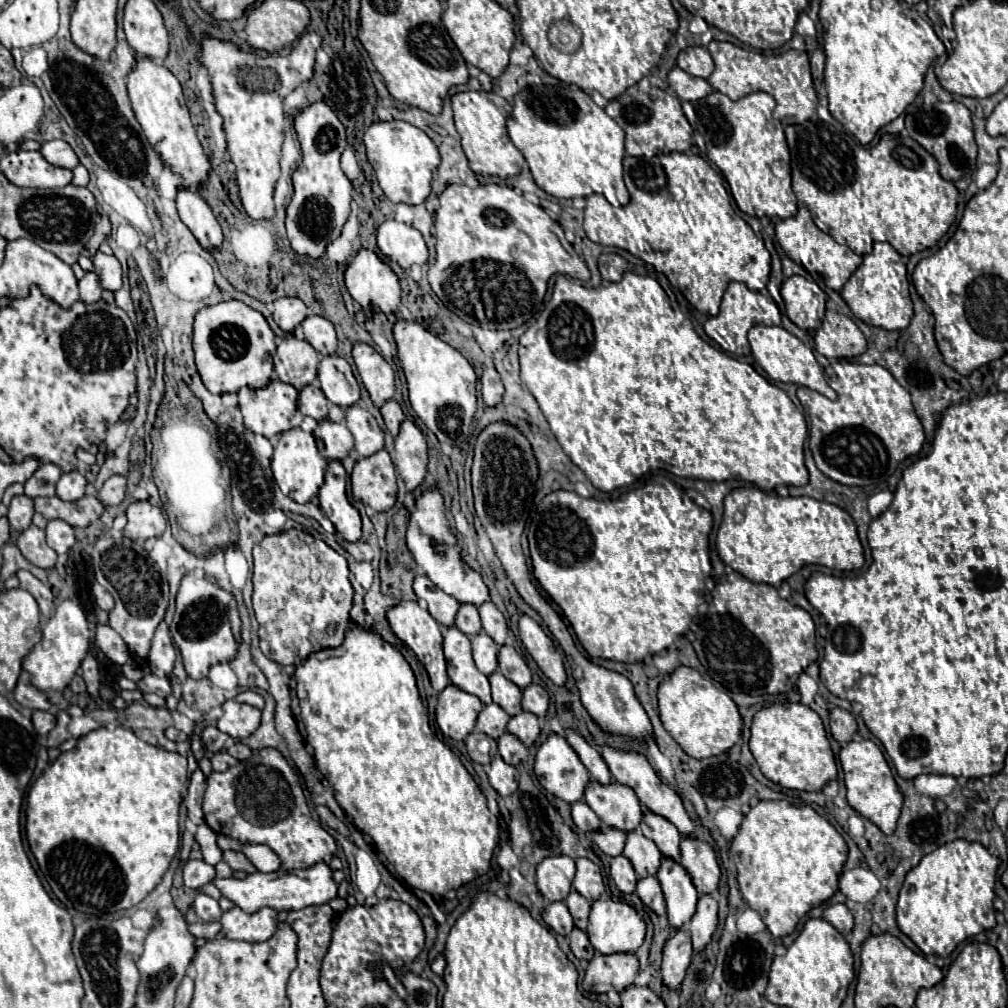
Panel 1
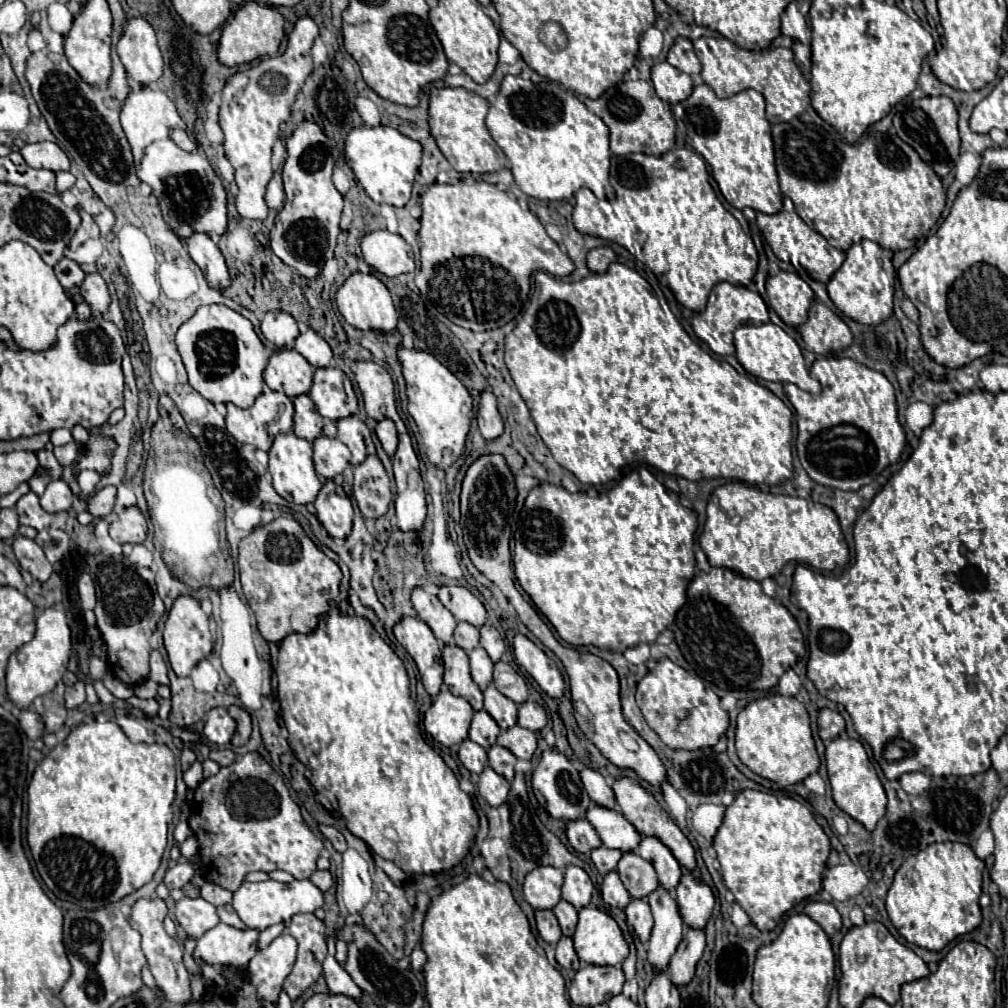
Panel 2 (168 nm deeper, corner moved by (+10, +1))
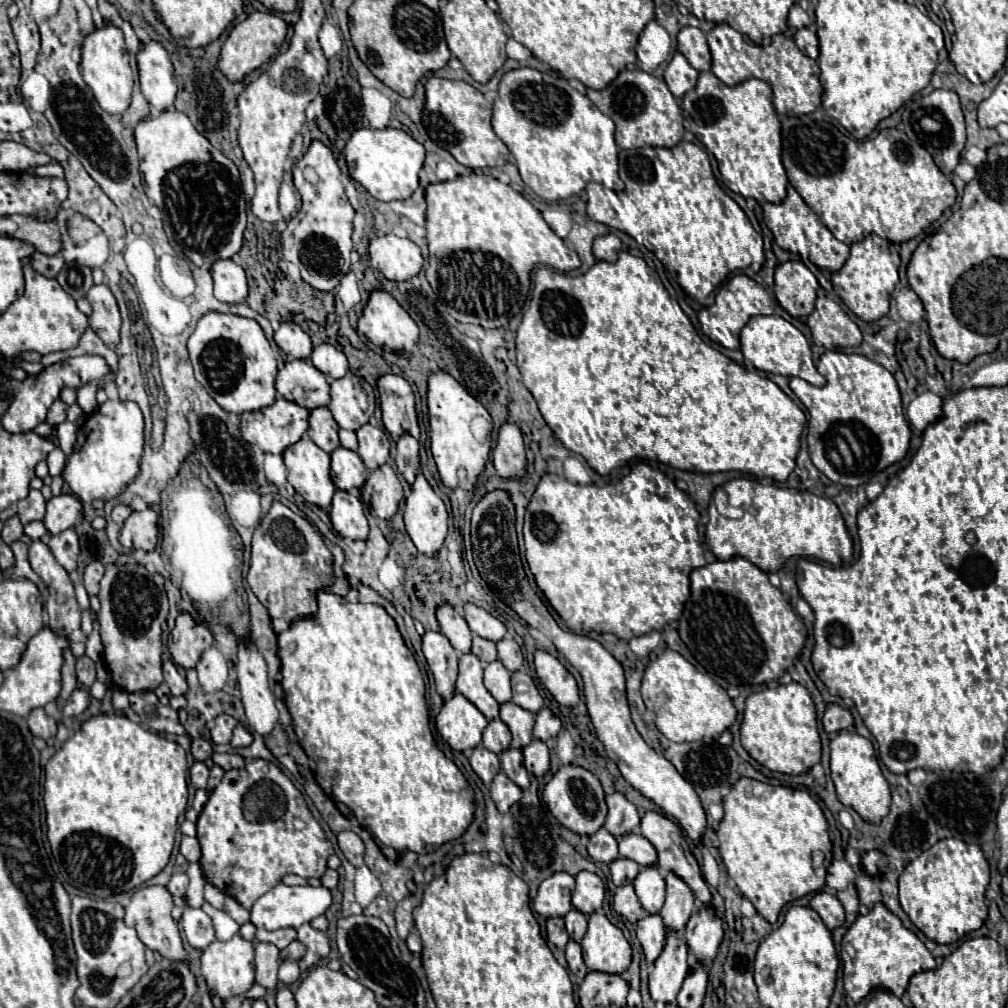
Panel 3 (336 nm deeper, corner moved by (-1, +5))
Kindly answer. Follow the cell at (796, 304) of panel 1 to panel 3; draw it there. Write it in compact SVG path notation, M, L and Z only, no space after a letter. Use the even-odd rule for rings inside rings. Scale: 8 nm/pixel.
M784 262L774 274L774 294L780 306L792 318L808 318L814 312L816 290L820 288L816 276L802 262Z

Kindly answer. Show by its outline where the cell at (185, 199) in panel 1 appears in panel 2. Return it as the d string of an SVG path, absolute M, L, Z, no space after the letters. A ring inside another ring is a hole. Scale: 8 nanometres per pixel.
M195 232L189 240L185 240L185 246L187 246L187 252L193 258L193 262L201 268L209 286L223 292L229 286L231 278L229 278L229 270L225 266L225 258L223 258L221 250L217 248L217 244L207 234Z

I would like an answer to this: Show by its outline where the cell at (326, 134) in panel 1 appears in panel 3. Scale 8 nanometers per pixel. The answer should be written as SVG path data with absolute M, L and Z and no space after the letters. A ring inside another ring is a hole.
M312 140L310 148L296 162L292 172L302 198L302 208L288 220L288 226L280 236L282 252L288 262L294 262L300 268L304 282L316 290L328 292L334 290L340 284L340 278L350 270L354 208L344 194L336 158L322 140Z

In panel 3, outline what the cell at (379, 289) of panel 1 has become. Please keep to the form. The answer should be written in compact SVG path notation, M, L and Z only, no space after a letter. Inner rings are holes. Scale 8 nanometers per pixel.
M372 290L368 296L368 302L362 306L358 314L358 330L366 334L368 340L372 340L380 348L388 348L394 352L400 352L402 356L410 356L418 342L418 326L408 316L408 312L396 302L396 298L386 290Z

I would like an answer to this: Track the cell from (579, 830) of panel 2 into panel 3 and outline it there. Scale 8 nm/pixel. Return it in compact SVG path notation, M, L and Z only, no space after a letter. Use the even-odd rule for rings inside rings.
M602 826L598 832L588 836L588 854L598 862L612 862L618 858L618 842Z

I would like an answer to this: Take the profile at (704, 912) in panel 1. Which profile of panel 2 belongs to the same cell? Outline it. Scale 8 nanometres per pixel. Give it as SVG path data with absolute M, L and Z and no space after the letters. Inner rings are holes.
M685 928L685 938L681 940L671 964L669 964L669 978L673 986L681 988L687 986L695 974L695 966L705 950L705 934L701 930Z

